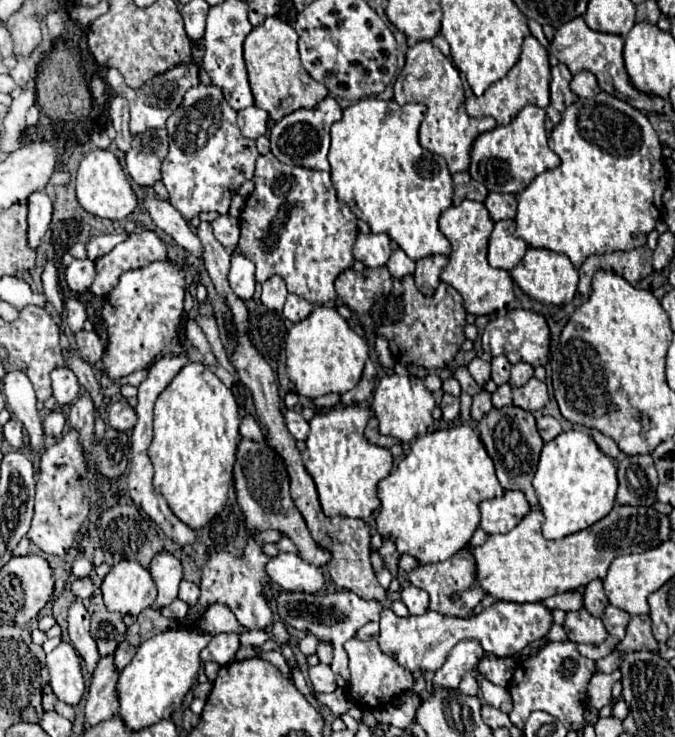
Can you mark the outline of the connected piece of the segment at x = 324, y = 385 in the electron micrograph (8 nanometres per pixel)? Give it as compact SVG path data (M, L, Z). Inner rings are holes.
M333 305L315 307L309 317L295 323L287 337L287 375L295 383L299 395L309 399L327 393L345 393L353 389L363 373L369 357L367 343L349 327Z

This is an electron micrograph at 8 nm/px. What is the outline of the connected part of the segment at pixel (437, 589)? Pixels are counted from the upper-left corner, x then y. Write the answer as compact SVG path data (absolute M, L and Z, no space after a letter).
M463 547L459 553L455 553L451 559L441 563L417 563L417 567L409 573L411 585L423 589L429 593L429 609L437 611L441 615L453 615L453 617L469 617L473 615L473 609L481 599L485 597L483 587L477 579L477 565L471 553L471 547Z

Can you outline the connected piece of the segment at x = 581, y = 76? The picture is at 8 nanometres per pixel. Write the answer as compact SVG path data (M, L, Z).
M581 71L581 73L577 73L577 75L573 77L573 81L571 81L571 91L573 91L575 95L579 95L579 97L593 97L593 95L597 95L601 89L599 89L597 79L595 79L593 73Z

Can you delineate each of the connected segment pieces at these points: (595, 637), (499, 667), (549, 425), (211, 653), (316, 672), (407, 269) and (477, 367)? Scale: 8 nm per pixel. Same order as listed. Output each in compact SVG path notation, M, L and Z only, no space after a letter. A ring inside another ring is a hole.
M585 607L579 611L569 611L565 615L565 633L573 643L591 643L599 645L605 641L607 631L599 617L593 617Z
M483 657L481 663L479 663L479 673L495 683L495 685L501 685L501 687L507 687L511 677L513 677L513 671L515 671L515 659L513 657L507 657L507 659L501 659L501 657Z
M537 415L537 429L539 429L539 435L543 441L551 441L563 431L559 421L549 415Z
M219 633L217 639L211 639L207 649L201 651L203 661L215 661L219 665L229 665L235 661L235 653L239 649L237 633Z
M315 665L315 667L309 667L309 679L313 683L313 689L317 693L331 693L335 691L337 683L335 683L335 673L331 671L329 665Z
M401 249L393 251L389 261L387 261L387 267L389 267L389 273L395 277L395 279L401 279L405 275L413 275L415 271L415 261L411 261Z
M475 357L475 359L467 365L467 369L469 369L471 377L473 377L481 387L485 387L485 383L491 379L491 367L489 367L489 363L483 361L483 359L479 359L479 357Z

